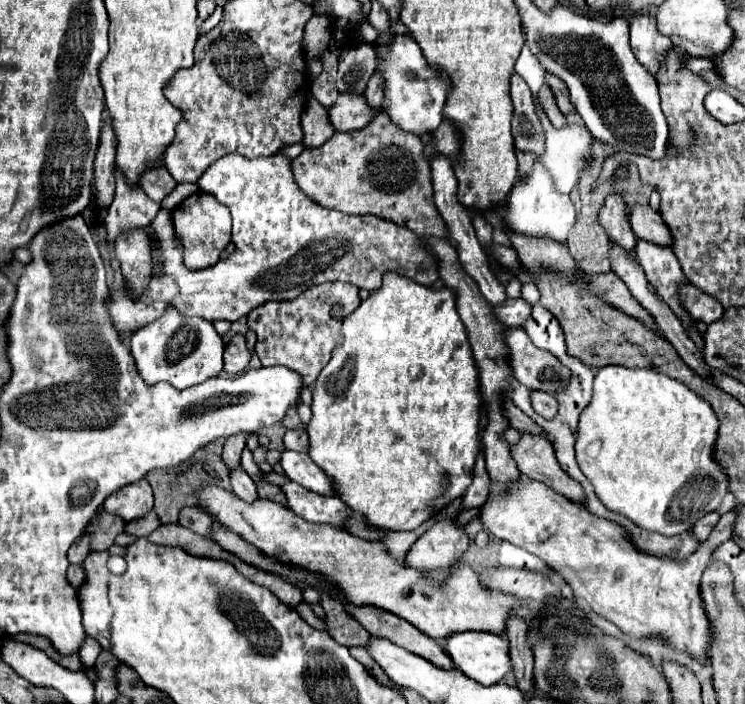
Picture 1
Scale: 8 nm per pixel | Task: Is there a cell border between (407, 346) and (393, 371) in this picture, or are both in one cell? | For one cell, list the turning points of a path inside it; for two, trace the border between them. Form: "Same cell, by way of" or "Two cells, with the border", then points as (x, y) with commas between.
Same cell, by way of (390, 356)

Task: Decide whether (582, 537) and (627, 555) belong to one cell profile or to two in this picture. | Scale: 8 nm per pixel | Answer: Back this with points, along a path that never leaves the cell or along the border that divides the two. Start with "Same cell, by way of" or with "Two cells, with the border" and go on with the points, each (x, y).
Same cell, by way of (599, 559)

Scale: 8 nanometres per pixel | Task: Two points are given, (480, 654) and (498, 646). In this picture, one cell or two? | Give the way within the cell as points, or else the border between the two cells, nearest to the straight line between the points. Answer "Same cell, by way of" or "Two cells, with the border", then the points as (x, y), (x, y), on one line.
Same cell, by way of (479, 651)

